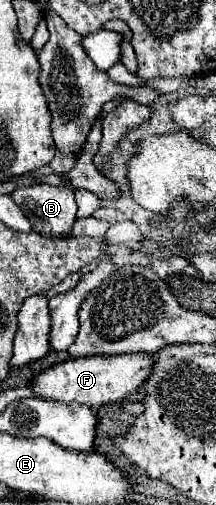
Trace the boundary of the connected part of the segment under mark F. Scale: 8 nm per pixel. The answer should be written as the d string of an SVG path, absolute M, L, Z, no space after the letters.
M125 353L125 355L99 355L99 357L79 357L79 359L69 359L65 363L59 363L55 367L45 369L41 375L37 375L33 379L33 391L43 397L43 399L55 399L55 401L63 401L63 403L85 403L85 405L105 405L105 403L113 403L113 401L121 401L125 399L129 393L135 393L145 379L149 379L151 371L153 371L153 355L151 353Z

